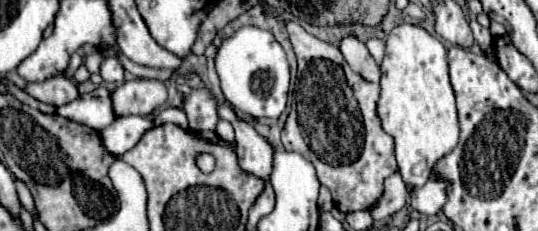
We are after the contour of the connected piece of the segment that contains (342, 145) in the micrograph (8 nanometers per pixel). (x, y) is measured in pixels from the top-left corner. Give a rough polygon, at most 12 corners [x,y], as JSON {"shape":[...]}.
{"shape":[[285,21],[299,85],[281,131],[341,213],[397,171],[379,85]]}

